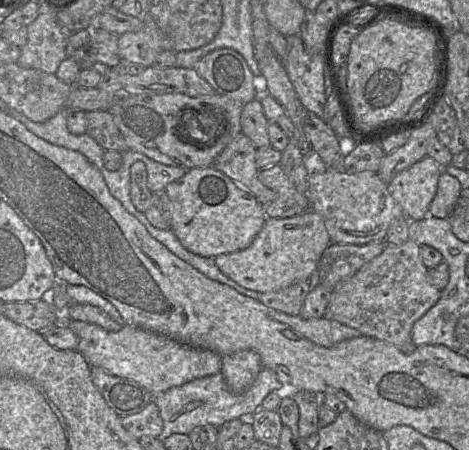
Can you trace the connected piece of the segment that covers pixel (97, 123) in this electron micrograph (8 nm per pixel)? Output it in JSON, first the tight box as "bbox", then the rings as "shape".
{"bbox":[85,111,130,153],"shape":[[[89,111],[85,115],[86,133],[105,151],[113,150],[123,153],[130,150],[109,111]]]}

